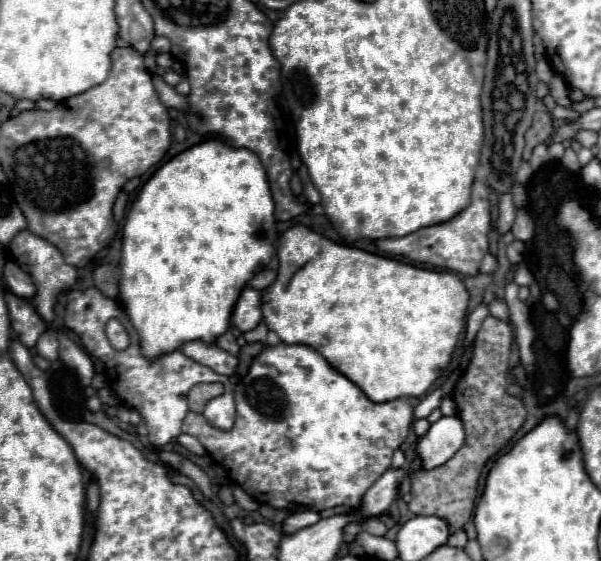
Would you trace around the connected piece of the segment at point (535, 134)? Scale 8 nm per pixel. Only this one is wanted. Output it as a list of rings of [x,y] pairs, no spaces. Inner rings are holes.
[[[536,112],[534,120],[532,120],[532,126],[526,132],[526,146],[524,148],[534,148],[536,144],[546,142],[552,136],[552,132],[554,132],[554,126],[552,126],[550,114]]]

